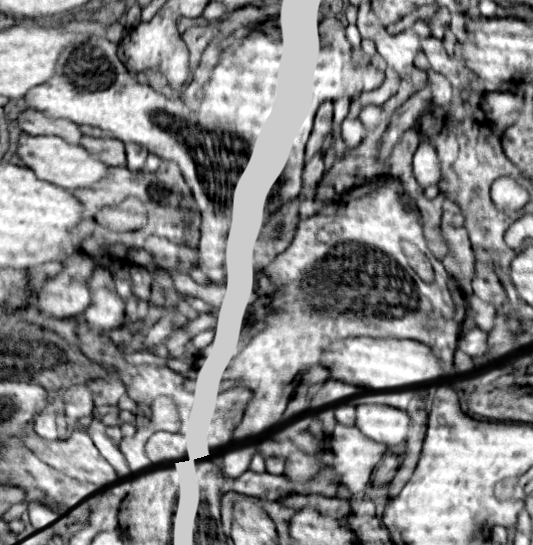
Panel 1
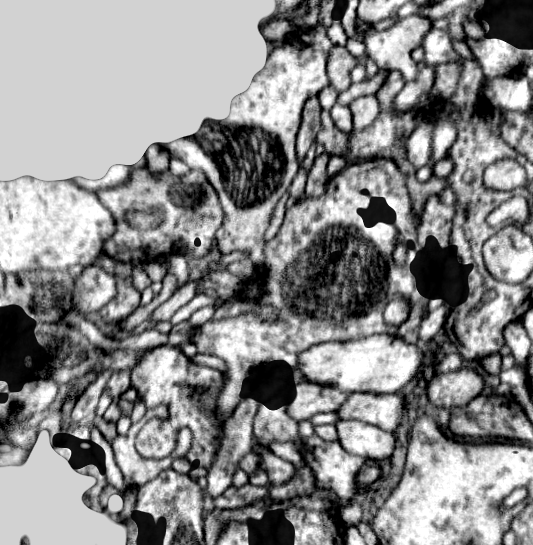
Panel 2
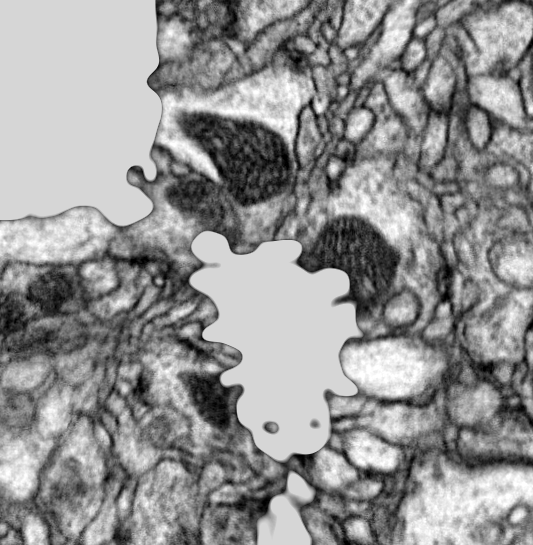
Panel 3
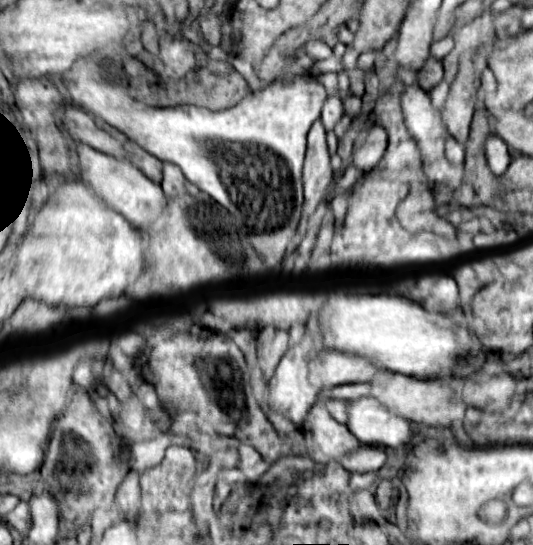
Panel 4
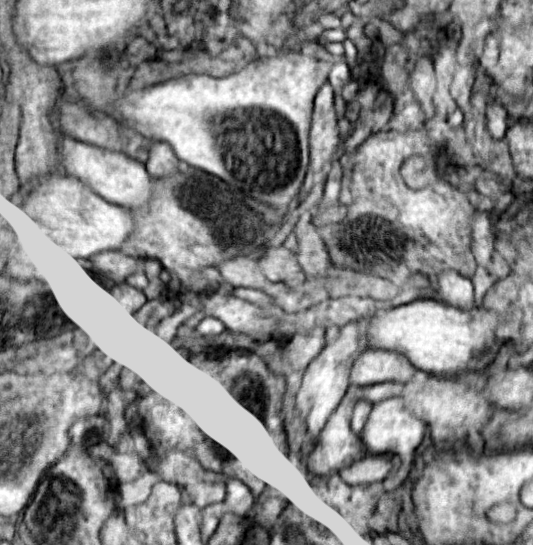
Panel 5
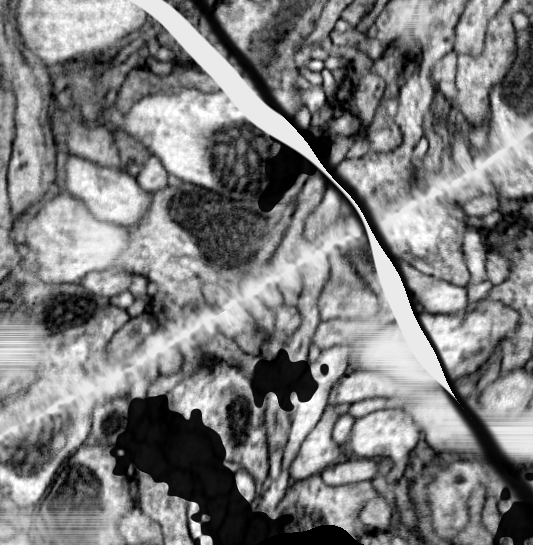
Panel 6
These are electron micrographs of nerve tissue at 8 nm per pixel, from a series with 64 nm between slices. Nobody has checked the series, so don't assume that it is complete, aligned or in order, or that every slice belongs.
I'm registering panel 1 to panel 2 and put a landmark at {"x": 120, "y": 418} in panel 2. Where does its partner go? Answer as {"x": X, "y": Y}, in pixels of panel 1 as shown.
{"x": 122, "y": 426}

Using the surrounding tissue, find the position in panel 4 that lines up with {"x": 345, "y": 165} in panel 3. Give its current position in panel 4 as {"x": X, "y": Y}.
{"x": 352, "y": 200}

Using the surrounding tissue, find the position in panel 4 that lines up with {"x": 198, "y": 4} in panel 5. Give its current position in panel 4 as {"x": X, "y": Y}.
{"x": 190, "y": 35}

